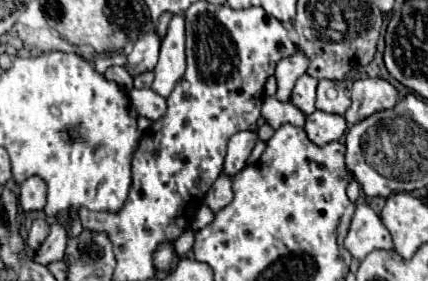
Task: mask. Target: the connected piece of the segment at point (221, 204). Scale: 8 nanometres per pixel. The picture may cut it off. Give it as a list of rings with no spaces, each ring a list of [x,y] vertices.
[[[220,175],[216,179],[216,183],[210,187],[210,191],[206,193],[206,199],[204,203],[214,211],[218,213],[220,209],[224,209],[230,201],[232,201],[232,187],[230,187],[232,179],[226,177],[226,175]]]

